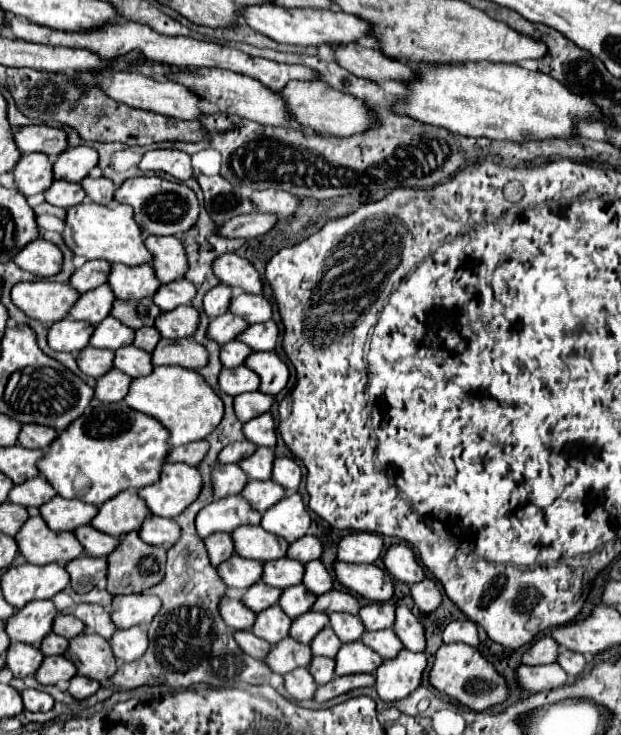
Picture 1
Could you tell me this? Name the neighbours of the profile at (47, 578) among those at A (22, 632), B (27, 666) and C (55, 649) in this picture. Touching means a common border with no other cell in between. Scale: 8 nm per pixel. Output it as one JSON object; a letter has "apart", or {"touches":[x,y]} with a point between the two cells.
{"A":{"touches":[33,601]},"B":"apart","C":"apart"}

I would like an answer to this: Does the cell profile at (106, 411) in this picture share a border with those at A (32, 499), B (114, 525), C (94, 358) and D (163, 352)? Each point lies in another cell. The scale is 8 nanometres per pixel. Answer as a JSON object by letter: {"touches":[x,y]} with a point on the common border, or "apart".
{"A":{"touches":[49,483]},"B":{"touches":[116,495]},"C":"apart","D":"apart"}

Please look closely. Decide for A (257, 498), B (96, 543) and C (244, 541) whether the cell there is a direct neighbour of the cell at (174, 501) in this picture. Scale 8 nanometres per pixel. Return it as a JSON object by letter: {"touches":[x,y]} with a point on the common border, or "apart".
{"A":"apart","B":"apart","C":"apart"}

